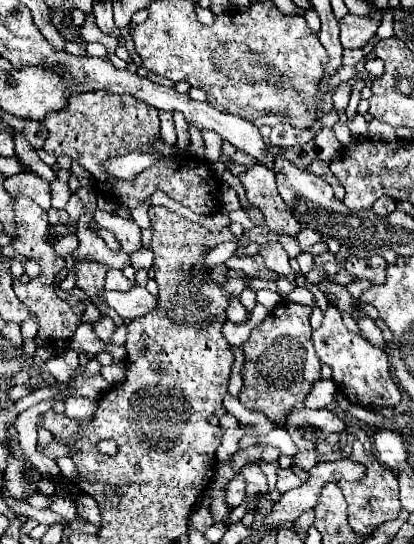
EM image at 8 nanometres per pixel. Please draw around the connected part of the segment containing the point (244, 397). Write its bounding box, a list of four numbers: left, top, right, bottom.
[239,301,321,427]

